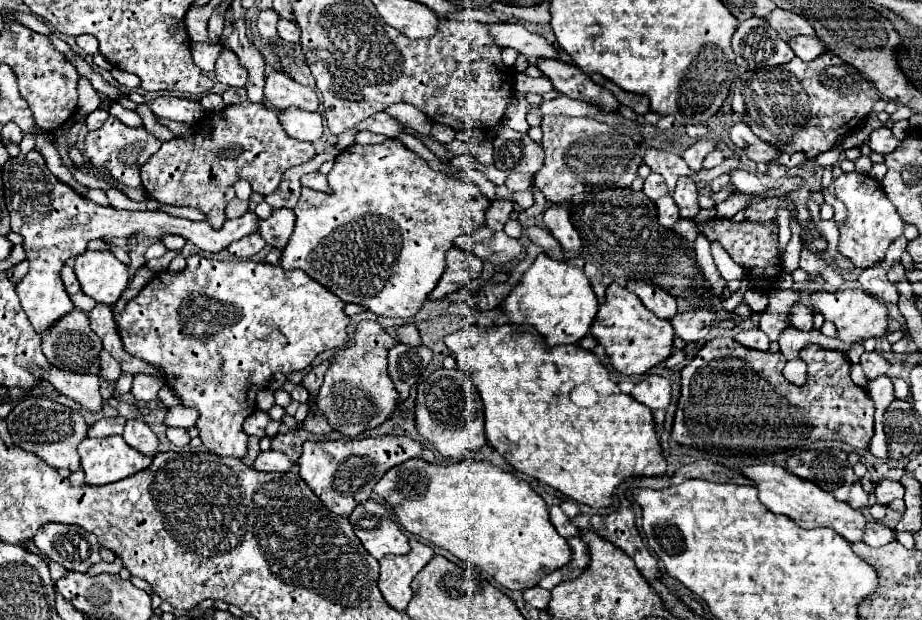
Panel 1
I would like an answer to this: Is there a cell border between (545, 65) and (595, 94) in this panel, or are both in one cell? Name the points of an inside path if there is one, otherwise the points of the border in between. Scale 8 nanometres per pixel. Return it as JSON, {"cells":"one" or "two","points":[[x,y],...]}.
{"cells":"one","points":[[578,73]]}

